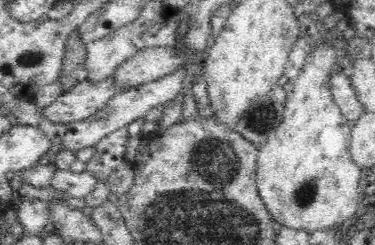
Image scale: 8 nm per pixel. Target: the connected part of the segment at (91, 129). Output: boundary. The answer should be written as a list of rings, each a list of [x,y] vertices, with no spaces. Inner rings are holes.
[[[173,72],[157,81],[140,84],[138,88],[125,90],[123,93],[114,95],[112,100],[107,103],[107,108],[97,111],[93,117],[85,119],[85,121],[72,122],[66,125],[65,136],[61,139],[61,145],[65,150],[79,151],[85,147],[99,147],[101,141],[107,135],[114,133],[122,128],[127,128],[129,124],[138,119],[144,119],[147,113],[153,108],[163,107],[170,103],[173,99],[181,97],[183,74],[181,72]]]

